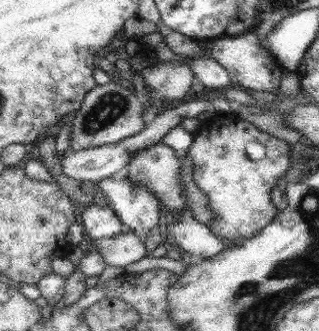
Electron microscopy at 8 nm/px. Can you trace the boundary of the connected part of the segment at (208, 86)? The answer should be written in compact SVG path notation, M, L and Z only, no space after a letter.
M211 56L190 59L190 68L202 89L220 91L230 87L231 78L228 71Z

